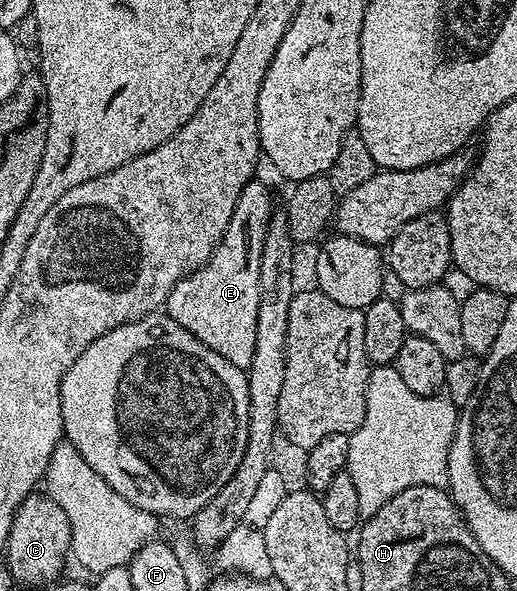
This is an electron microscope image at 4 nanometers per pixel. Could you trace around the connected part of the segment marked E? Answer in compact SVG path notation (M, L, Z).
M259 179L242 187L234 215L208 262L201 269L184 277L170 291L166 312L190 335L194 335L210 351L218 351L222 359L234 367L247 370L254 356L254 338L258 328L258 259L262 259L262 243L270 223L274 206L272 193Z

